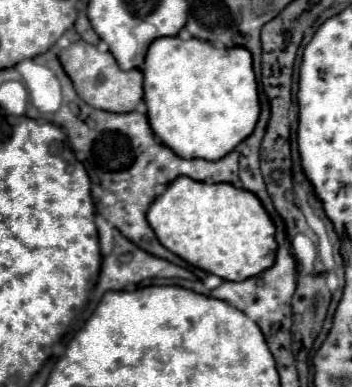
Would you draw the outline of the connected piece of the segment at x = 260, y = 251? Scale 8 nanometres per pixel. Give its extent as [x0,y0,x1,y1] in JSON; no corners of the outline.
[147,177,275,281]

